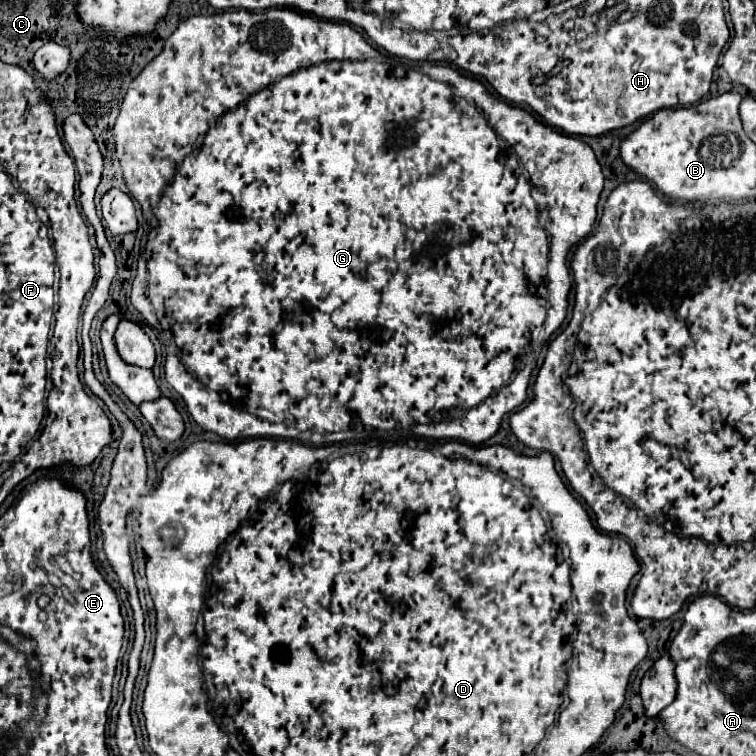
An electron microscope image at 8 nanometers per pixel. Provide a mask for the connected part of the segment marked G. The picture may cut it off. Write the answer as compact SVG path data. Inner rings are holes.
M270 9L260 13L224 11L216 15L196 15L182 21L178 29L168 37L162 53L132 81L124 103L120 105L120 115L114 127L116 155L124 171L128 193L140 203L147 221L151 219L154 209L154 221L146 243L148 259L142 253L138 259L130 302L152 329L164 330L162 323L158 323L158 315L166 317L166 323L170 325L167 332L172 333L176 349L175 353L168 353L166 356L165 379L176 391L180 389L178 393L186 401L188 413L202 429L212 431L224 439L248 439L256 437L258 433L256 421L266 419L270 423L282 423L286 427L298 429L298 441L302 443L324 445L324 435L332 435L334 431L348 433L348 439L356 439L356 427L384 431L410 429L418 423L430 423L426 427L410 429L408 435L456 439L470 445L480 445L498 431L500 421L506 413L526 401L526 389L532 369L520 369L514 381L508 383L508 379L516 369L516 361L538 339L542 325L546 323L544 331L546 335L552 335L566 319L568 295L572 287L566 257L572 245L580 243L592 233L596 221L596 205L604 187L604 175L594 151L584 141L566 137L564 133L540 123L526 109L494 97L480 81L470 79L460 71L458 73L453 67L427 62L417 66L409 69L399 61L389 63L356 29L352 29L352 25L346 23L322 21L294 9ZM544 279L550 303L548 317L546 299L540 295ZM456 409L470 411L464 411L454 421L434 423L448 419L448 415L452 415Z

